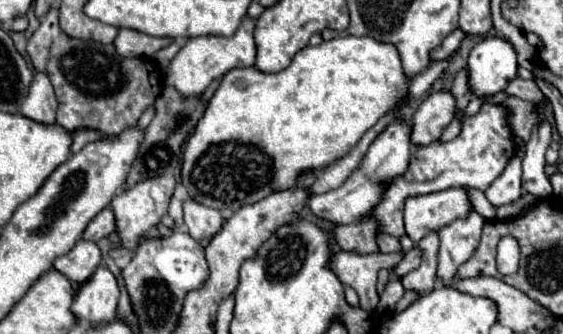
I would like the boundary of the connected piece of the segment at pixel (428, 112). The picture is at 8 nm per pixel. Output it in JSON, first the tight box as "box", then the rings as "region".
{"box":[412,91,454,147],"region":[[[436,91],[428,99],[424,99],[412,117],[412,145],[424,147],[438,141],[442,131],[454,119],[454,107],[454,97],[448,91]]]}

